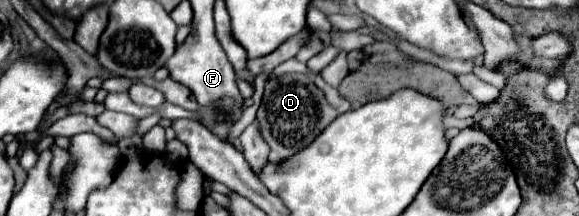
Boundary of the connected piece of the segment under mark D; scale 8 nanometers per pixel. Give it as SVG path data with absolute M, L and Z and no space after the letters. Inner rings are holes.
M285 73L271 77L265 85L265 93L257 111L263 137L271 147L269 161L279 163L295 155L295 151L301 151L303 147L311 145L325 131L325 127L337 119L337 115L339 113L327 103L323 91L315 87L309 75Z

